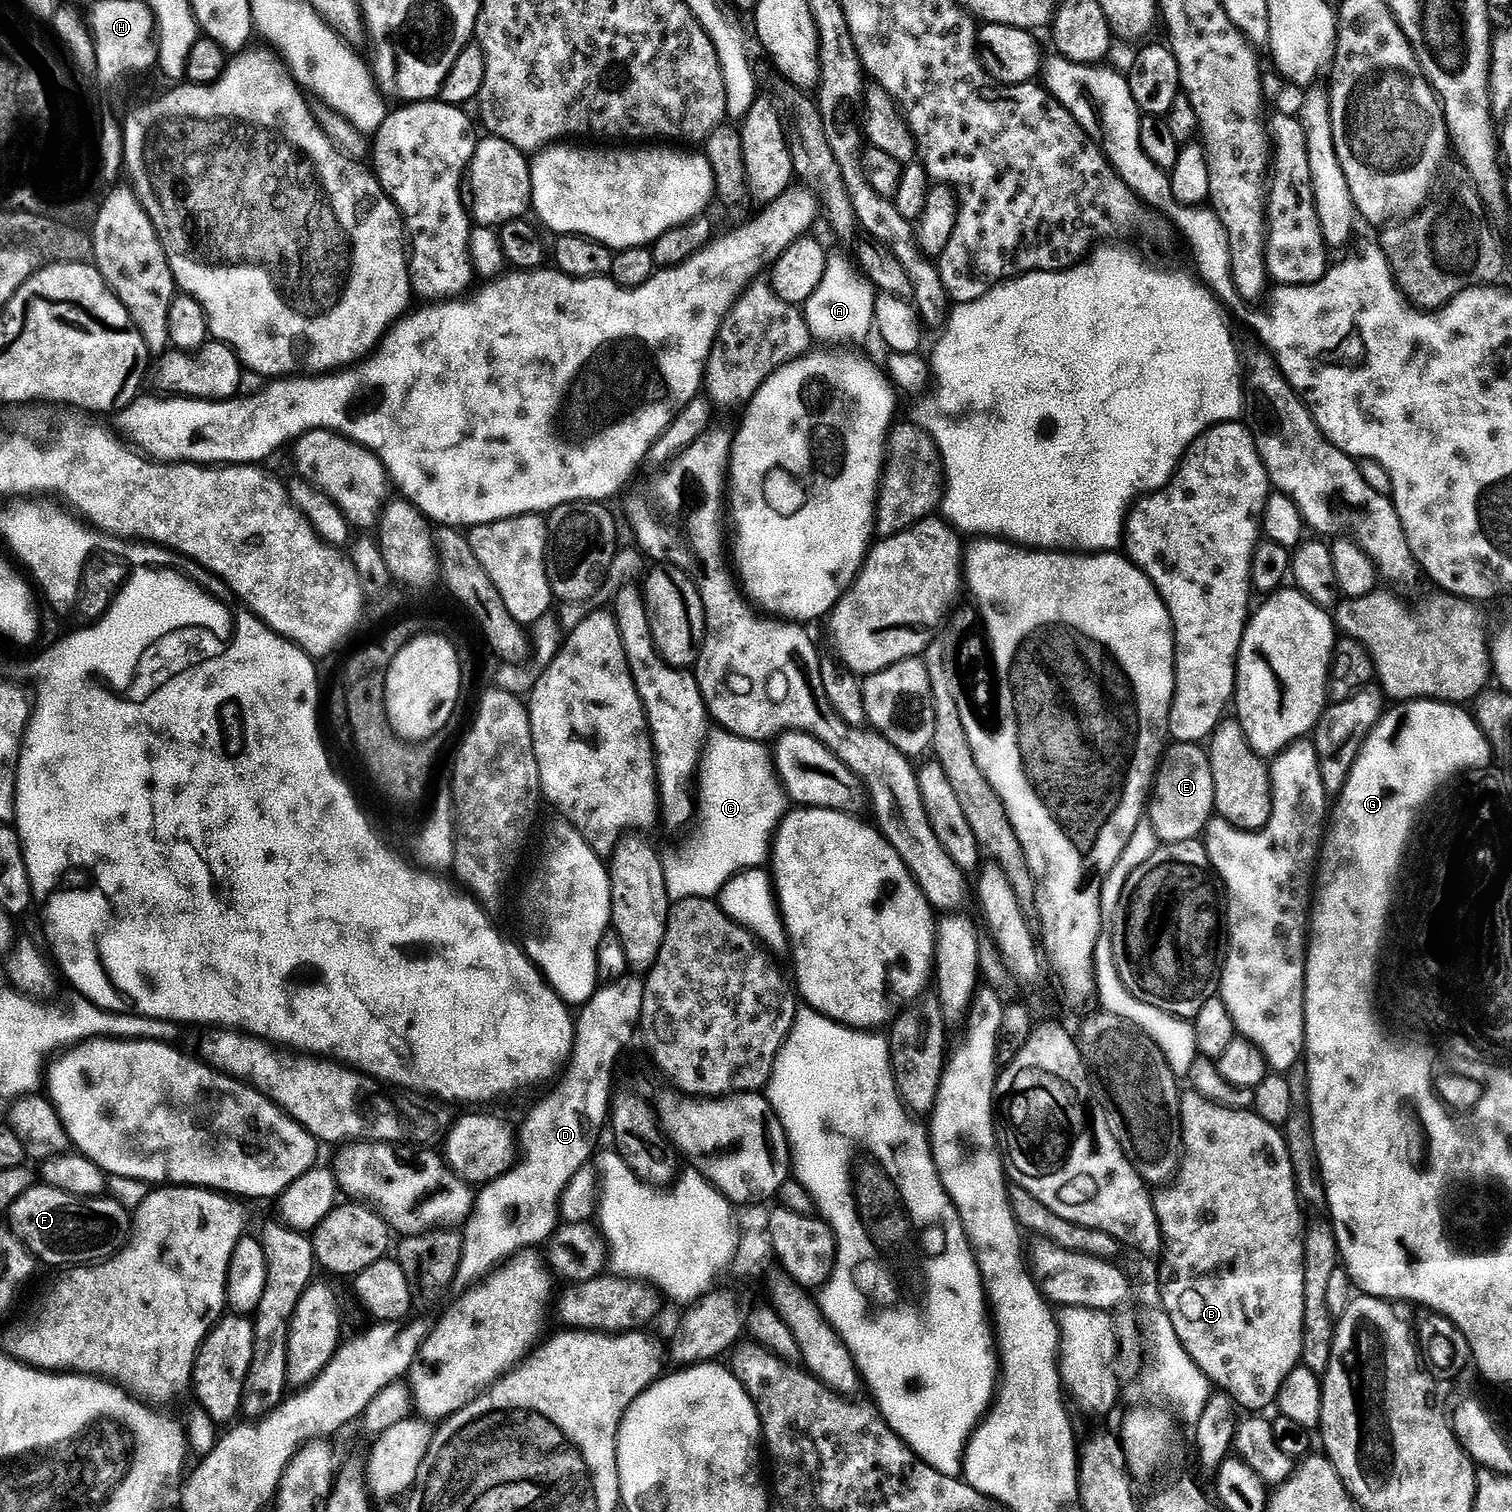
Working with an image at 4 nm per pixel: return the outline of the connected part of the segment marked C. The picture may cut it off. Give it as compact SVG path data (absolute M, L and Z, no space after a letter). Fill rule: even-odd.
M716 730L708 737L704 758L698 769L698 823L692 841L684 852L664 860L666 890L673 901L685 900L690 896L705 898L719 897L720 891L737 872L763 865L770 856L770 837L777 823L776 807L780 800L776 797L778 780L774 775L774 764L764 753L764 748L752 738L735 736L732 732Z

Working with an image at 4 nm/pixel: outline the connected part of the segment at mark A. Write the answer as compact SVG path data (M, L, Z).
M842 256L827 257L824 276L816 290L802 305L802 311L810 327L812 338L817 343L842 344L854 336L871 334L874 326L877 291L867 279L861 278L857 267Z

